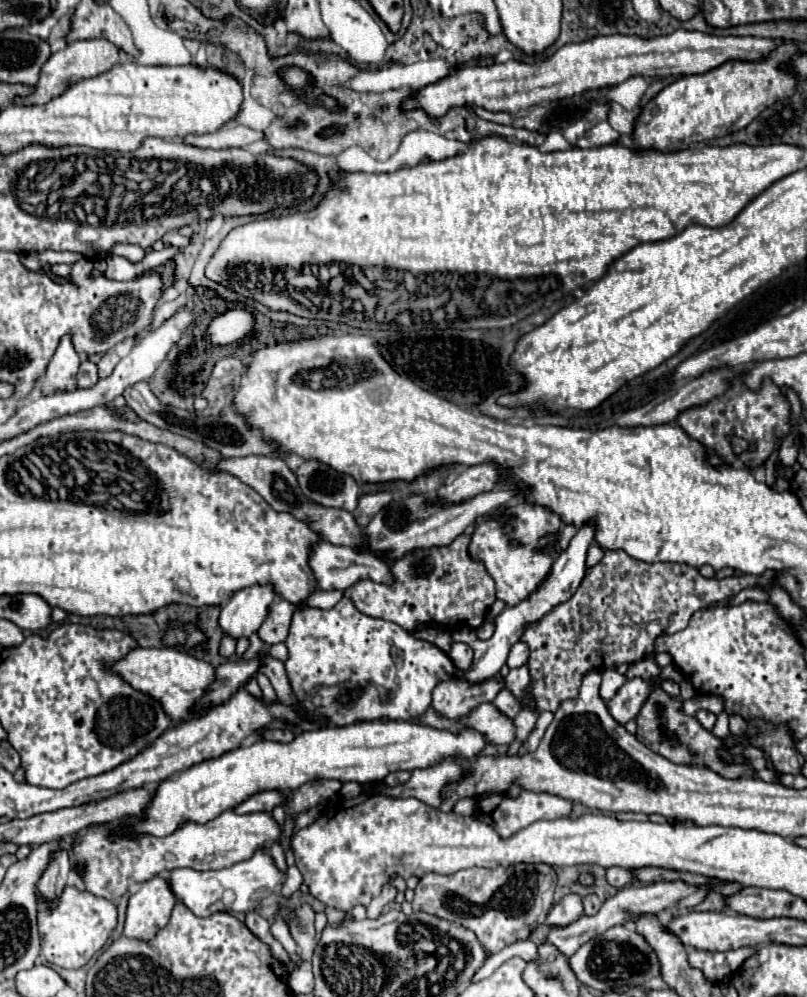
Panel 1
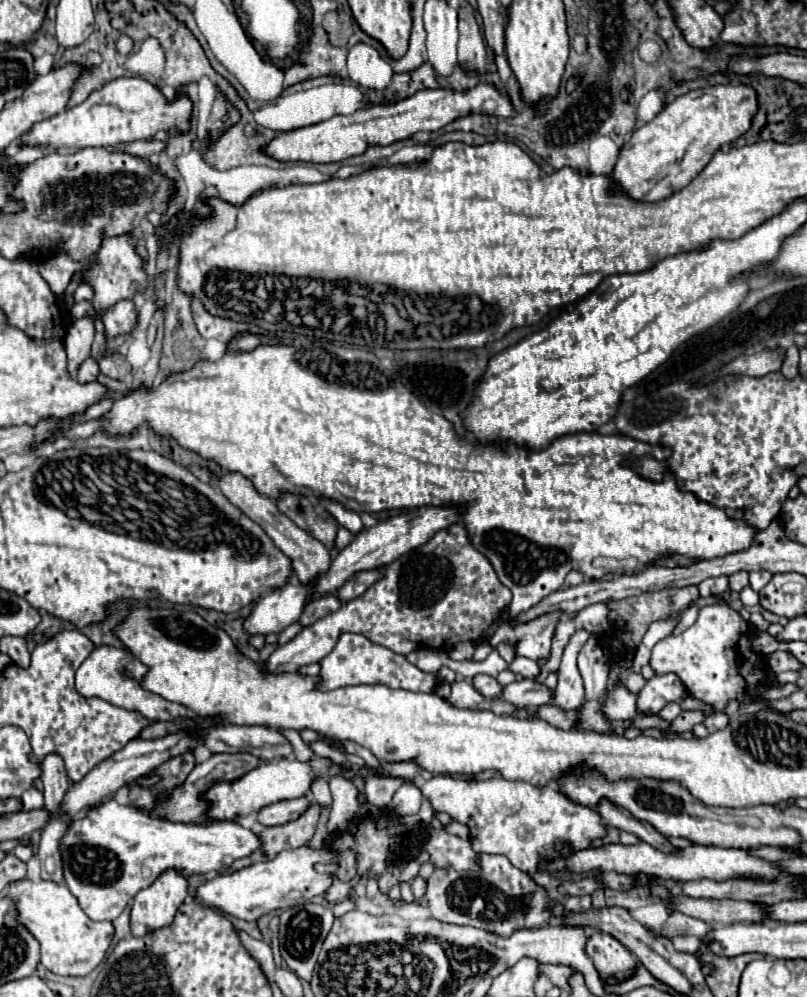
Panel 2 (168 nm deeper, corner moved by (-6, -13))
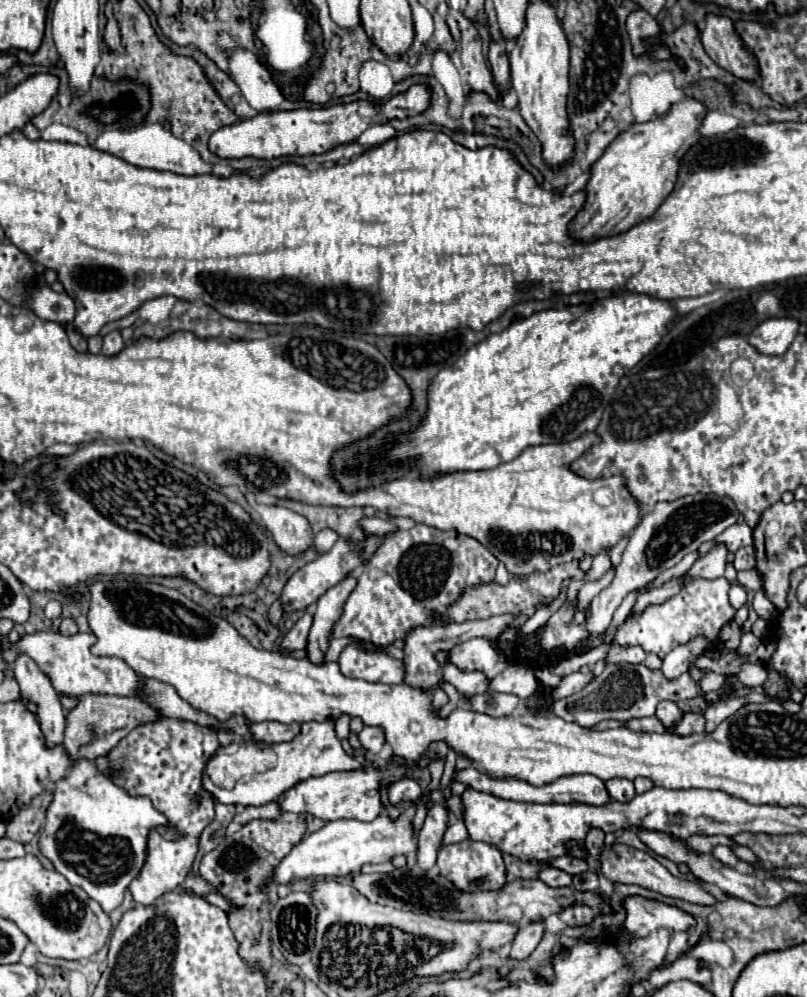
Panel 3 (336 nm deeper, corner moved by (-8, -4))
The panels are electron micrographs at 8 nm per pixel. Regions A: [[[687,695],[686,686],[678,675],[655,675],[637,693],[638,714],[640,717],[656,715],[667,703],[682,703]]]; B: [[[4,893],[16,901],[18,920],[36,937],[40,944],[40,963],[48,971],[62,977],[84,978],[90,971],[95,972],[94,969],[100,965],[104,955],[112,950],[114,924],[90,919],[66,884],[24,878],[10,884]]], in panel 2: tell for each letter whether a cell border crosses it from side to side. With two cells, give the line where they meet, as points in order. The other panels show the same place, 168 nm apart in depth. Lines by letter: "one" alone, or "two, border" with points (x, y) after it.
A: one
B: one

